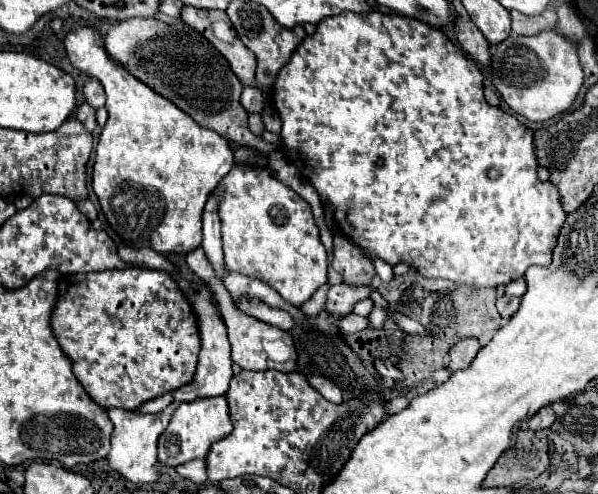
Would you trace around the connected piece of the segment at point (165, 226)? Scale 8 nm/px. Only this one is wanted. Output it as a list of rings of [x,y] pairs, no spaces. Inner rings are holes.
[[[93,28],[71,30],[65,38],[69,62],[75,68],[97,78],[107,94],[109,120],[95,148],[91,180],[93,192],[99,198],[101,212],[105,214],[109,226],[127,246],[135,248],[149,246],[161,254],[189,254],[201,244],[201,214],[209,192],[235,166],[231,146],[223,136],[207,128],[201,128],[199,124],[195,124],[195,120],[191,120],[191,116],[187,116],[167,98],[159,96],[143,82],[135,80],[129,72],[123,72],[123,66],[119,66],[115,60],[107,56],[101,42],[103,36]]]

